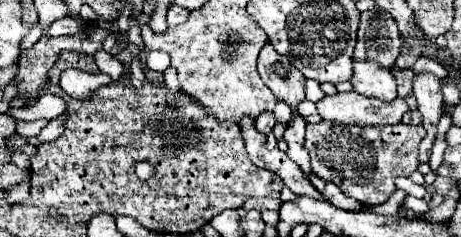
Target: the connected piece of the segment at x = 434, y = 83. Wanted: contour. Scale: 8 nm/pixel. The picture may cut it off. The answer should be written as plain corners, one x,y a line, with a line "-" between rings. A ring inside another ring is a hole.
418,73
412,79
412,91
418,99
418,111
422,113
424,119
424,129
428,131
426,139
420,145
420,155
418,161
426,163
426,143
434,143
434,133
436,125
442,117
442,89
440,89
440,79
432,73

